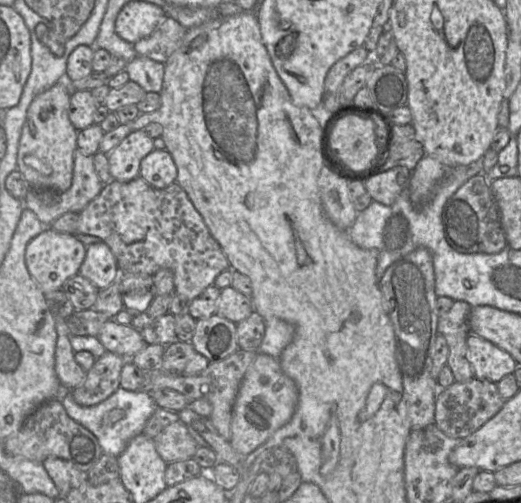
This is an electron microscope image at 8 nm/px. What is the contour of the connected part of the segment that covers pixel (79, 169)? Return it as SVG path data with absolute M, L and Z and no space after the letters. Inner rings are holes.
M78 148L74 153L74 165L72 184L64 192L50 189L30 188L23 199L24 206L31 210L38 220L45 226L50 227L52 222L66 212L82 211L101 192L104 184L101 182L94 168L93 156L86 155Z

